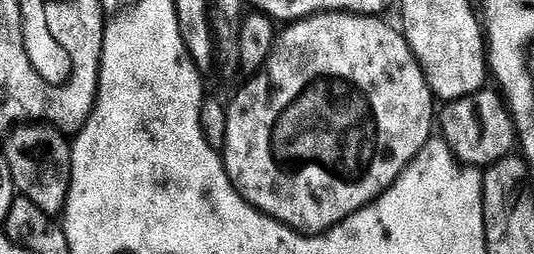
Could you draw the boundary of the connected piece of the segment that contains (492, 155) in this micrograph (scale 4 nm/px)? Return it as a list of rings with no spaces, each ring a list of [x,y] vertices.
[[[482,90],[464,96],[458,100],[448,101],[445,108],[439,112],[439,132],[445,141],[451,146],[451,150],[456,154],[462,164],[471,164],[474,168],[486,169],[494,164],[498,164],[505,156],[510,155],[518,147],[517,127],[513,124],[513,116],[509,113],[509,106],[505,103],[500,91]]]

